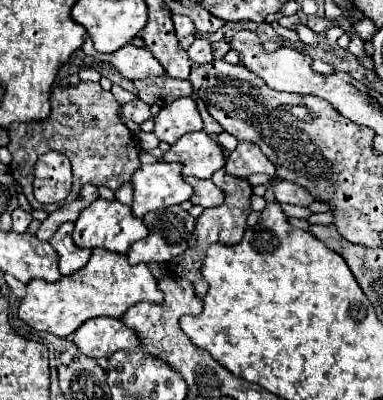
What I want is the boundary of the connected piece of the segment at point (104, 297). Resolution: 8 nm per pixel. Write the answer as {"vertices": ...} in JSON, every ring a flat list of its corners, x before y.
{"vertices":[[102,248,92,250,92,256,84,268,70,276,62,276,58,282,50,284,44,280,32,280,26,284,26,296,20,302,18,318,30,328,48,332,60,338,70,336,86,320,96,316,122,318,126,310,138,302,162,302,162,292,158,290,156,278,146,264,128,264,124,254,108,252]]}

